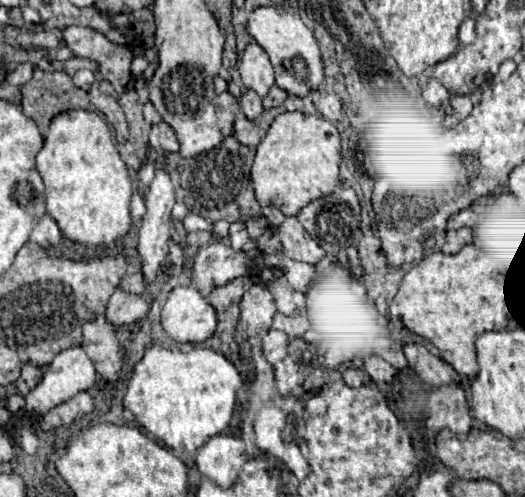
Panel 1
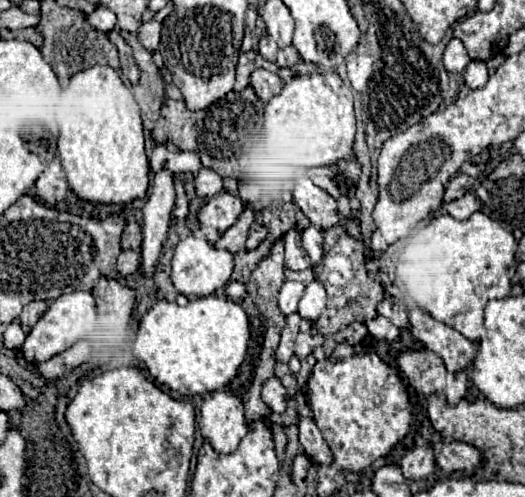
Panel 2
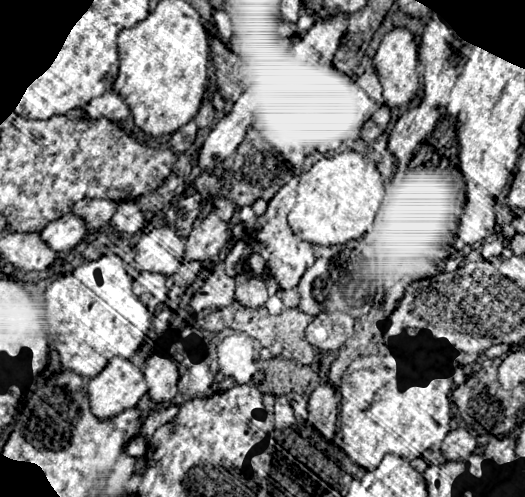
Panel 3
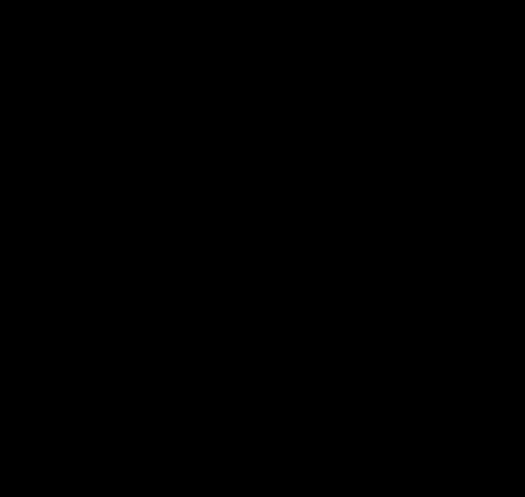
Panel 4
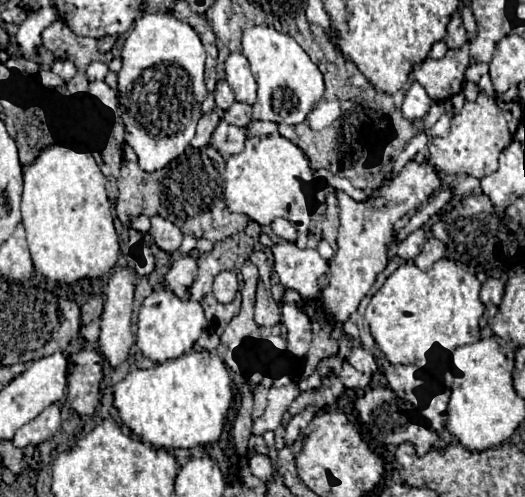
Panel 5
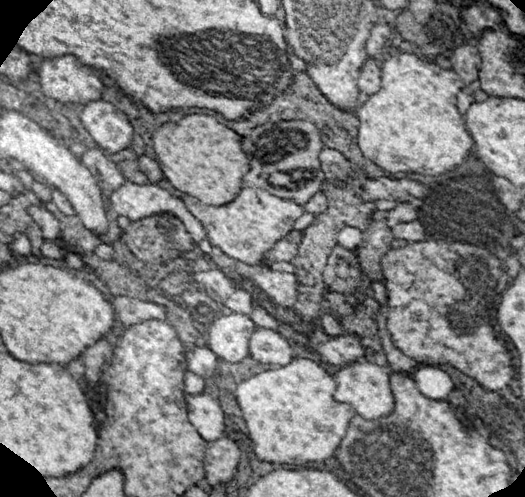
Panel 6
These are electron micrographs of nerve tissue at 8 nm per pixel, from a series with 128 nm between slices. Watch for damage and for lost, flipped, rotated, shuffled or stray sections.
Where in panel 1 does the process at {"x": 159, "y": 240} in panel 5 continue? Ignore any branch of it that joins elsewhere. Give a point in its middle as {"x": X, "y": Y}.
{"x": 195, "y": 241}

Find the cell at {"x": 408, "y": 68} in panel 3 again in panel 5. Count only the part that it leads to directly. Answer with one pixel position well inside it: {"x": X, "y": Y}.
{"x": 290, "y": 82}

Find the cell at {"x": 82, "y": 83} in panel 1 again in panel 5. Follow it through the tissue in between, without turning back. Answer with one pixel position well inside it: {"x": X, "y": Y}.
{"x": 47, "y": 78}

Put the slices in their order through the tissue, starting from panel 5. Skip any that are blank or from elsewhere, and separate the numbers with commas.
5, 2, 1, 3, 6

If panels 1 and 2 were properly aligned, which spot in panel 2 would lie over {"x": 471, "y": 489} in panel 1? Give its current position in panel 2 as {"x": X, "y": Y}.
{"x": 467, "y": 453}

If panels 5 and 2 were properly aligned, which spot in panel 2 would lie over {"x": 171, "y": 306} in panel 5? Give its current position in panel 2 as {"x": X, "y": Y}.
{"x": 204, "y": 247}

